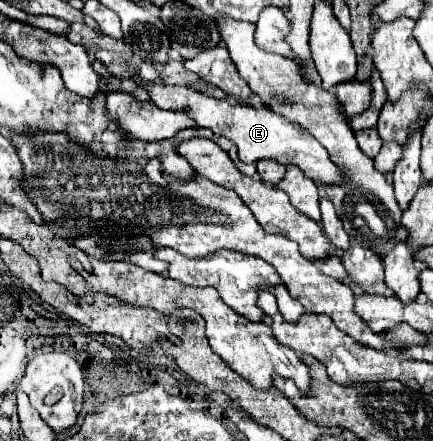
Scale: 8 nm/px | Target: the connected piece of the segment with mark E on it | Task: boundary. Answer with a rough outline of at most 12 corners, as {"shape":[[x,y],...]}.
{"shape":[[144,85],[160,109],[230,139],[244,163],[296,165],[340,185],[326,149],[300,125],[190,87]]}

